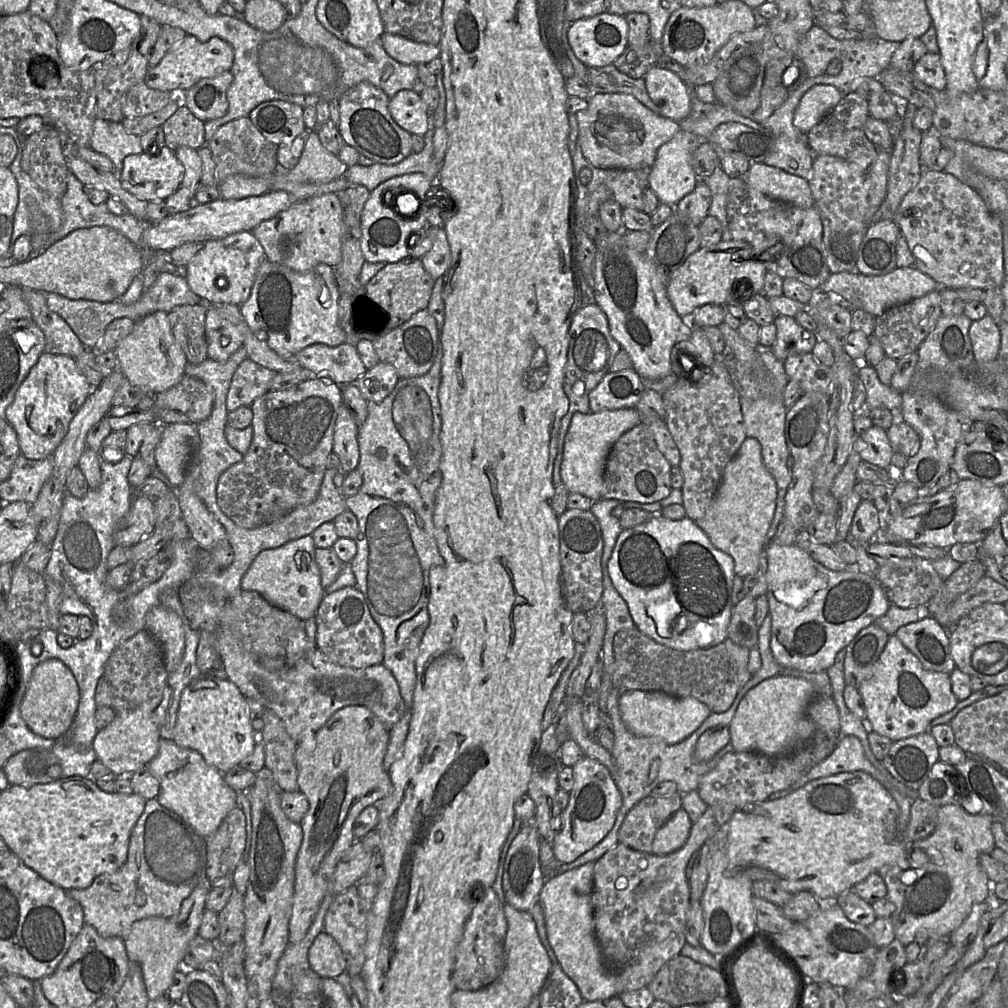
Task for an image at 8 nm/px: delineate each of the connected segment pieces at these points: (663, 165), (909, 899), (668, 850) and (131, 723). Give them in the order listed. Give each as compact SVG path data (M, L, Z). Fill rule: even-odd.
M681 129L671 140L661 145L654 164L648 169L648 187L658 197L659 202L675 206L683 197L691 193L699 181L692 165L692 155L696 148L705 141L692 132Z
M959 802L942 806L938 809L934 832L913 844L907 842L909 861L916 860L917 863L919 857L916 851L923 851L927 862L918 868L903 870L899 866L891 866L877 872L885 881L886 898L895 905L890 916L895 938L905 947L921 931L949 936L969 915L973 905L992 899L993 884L982 869L979 856L996 847L991 831L994 821L990 815L968 812Z
M680 808L658 829L652 843L652 854L668 855L680 849L687 841L692 822Z
M132 710L116 714L113 721L98 731L93 741L97 759L116 776L127 776L145 767L157 755L161 739L154 712Z

